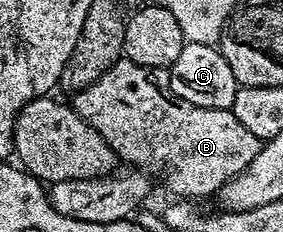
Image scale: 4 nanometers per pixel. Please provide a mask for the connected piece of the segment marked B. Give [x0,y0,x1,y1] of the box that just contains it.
[72,59,263,199]

